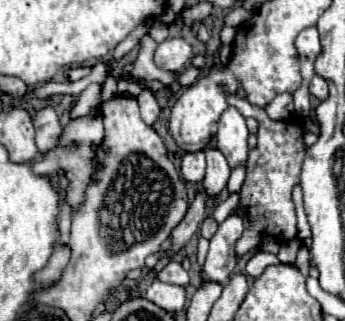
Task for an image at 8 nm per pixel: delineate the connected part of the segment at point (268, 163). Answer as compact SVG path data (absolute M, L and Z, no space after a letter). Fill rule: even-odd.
M227 96L227 102L235 106L241 114L251 114L259 122L259 144L255 150L249 152L247 160L247 176L243 182L243 188L239 192L239 206L233 210L233 214L243 218L245 230L239 238L235 252L237 256L243 256L255 248L259 248L261 240L267 236L281 237L287 230L295 231L297 237L297 216L295 216L295 204L291 190L295 184L299 184L299 172L301 164L307 152L307 146L303 142L303 126L301 118L293 116L291 120L275 122L267 116L263 108L257 108L249 104L247 100L241 100L237 96Z

